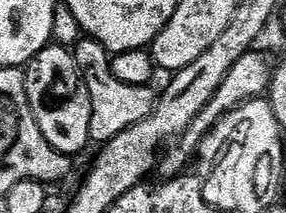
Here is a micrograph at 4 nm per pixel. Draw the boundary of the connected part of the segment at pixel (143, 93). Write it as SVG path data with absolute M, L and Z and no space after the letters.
M84 36L76 42L73 52L77 59L77 67L83 72L83 78L89 87L89 99L93 99L92 142L106 143L113 140L117 135L121 135L121 131L141 123L155 110L157 93L151 85L121 83L121 79L114 77L106 68L99 69L99 61L106 62L109 54L92 37Z

